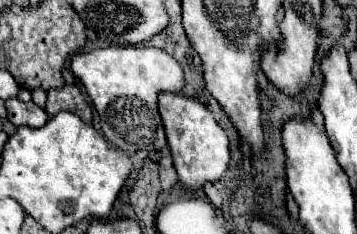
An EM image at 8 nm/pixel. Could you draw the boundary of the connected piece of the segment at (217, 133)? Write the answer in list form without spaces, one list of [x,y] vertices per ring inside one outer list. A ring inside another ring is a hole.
[[[160,93],[158,99],[160,115],[166,129],[168,147],[172,151],[174,169],[178,173],[178,181],[186,191],[198,191],[206,183],[220,181],[230,163],[230,149],[228,149],[228,135],[224,129],[214,121],[212,113],[194,97],[186,97],[180,93]]]

